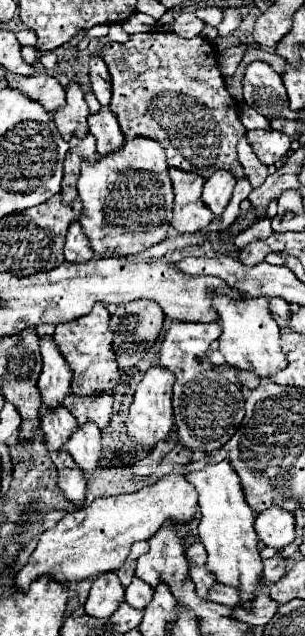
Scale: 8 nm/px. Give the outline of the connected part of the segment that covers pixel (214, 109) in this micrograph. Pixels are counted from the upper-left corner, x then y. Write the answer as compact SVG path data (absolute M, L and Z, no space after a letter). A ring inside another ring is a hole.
M146 32L132 34L130 42L126 44L110 42L100 52L112 76L110 110L116 114L120 130L126 138L144 136L160 142L168 156L170 168L194 172L206 180L216 170L228 170L234 178L244 178L236 144L246 134L246 128L238 118L236 104L224 86L222 74L216 70L216 50L208 40L200 36L186 40L172 32Z

